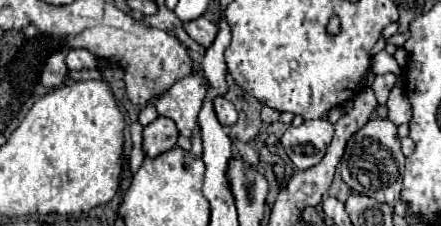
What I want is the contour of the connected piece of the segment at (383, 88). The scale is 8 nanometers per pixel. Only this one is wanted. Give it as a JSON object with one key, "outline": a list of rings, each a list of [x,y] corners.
{"outline":[[[385,73],[385,75],[377,75],[371,89],[375,91],[375,97],[377,97],[377,103],[379,105],[385,105],[387,103],[387,97],[389,97],[389,91],[393,89],[397,77],[393,73]]]}

